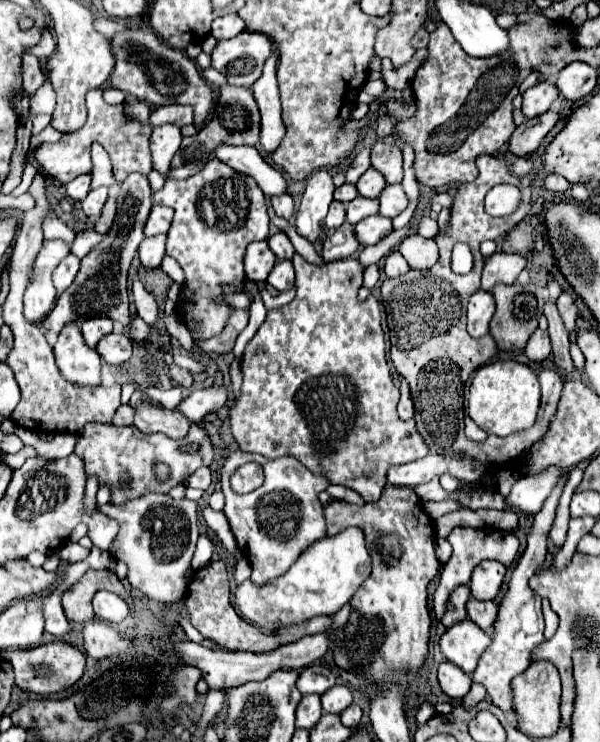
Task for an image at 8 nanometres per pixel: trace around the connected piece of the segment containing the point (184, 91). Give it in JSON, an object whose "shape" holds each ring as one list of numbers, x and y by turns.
{"shape":[[150,27,116,33,112,37,112,47,116,57,116,67,110,77,110,85,114,89,124,91,128,103,146,101,156,107,172,103,190,105,194,107,194,125,202,127,206,123,206,117,212,111,214,93,208,87,206,79,200,75,196,63,188,59,186,51,174,51,172,47,166,47,166,43,162,43,158,35,150,31]]}

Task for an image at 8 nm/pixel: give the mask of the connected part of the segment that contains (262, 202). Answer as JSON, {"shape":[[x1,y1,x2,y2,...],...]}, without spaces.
{"shape":[[164,123,160,127,152,127,150,135,150,151,154,169,165,180,164,187,152,195,152,201,158,205,172,207,174,219,168,231,166,253,174,257,184,275,186,287,190,289,188,297,180,303,178,313,186,317,186,321,198,323,200,337,214,337,226,325,230,315,230,307,214,305,212,297,222,295,220,285,230,283,242,287,246,273,244,273,244,253,252,241,268,239,268,205,262,189,254,179,234,171,232,167,224,165,218,159,206,163,206,167,188,179,182,181,168,181,171,161,180,148,182,135,179,127]]}

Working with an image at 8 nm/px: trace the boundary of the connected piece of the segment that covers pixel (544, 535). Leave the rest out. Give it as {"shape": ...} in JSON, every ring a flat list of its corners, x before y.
{"shape":[[568,473,562,475,562,479,556,483,554,491,550,493,550,497,544,501,542,509,534,515,534,523,532,523,532,533,528,535,528,545,508,581,508,591,500,603,500,613,498,619,494,623,494,633,492,633,492,642,481,655,477,667,472,673,474,683,484,685,490,693,490,699,494,705,498,705,512,721,516,717,514,713,514,705,512,705,512,689,510,683,512,679,526,671,532,659,532,651,536,645,540,645,544,641,544,617,542,617,542,599,530,589,528,579,546,563,546,555,548,555,548,533,552,529,554,517,556,517,556,507,558,507,558,499,562,495,562,489,568,481]]}

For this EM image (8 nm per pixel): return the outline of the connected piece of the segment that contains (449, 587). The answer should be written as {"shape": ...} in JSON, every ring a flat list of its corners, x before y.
{"shape":[[456,527,448,535,448,543,452,545,452,557,442,567,440,585,438,585,436,595,434,595,434,613,436,613,438,621,446,613,446,603,450,599,450,593,456,587,460,587,460,585,468,585,470,583,472,571,474,571,474,567,480,561,484,561,484,559,496,559,496,561,502,561,502,565,510,567,514,563,514,559,518,557,518,549,520,549,520,541,518,541,518,537,514,533,500,531,500,529,494,529,494,527,480,527,480,529,474,529,474,527]]}

